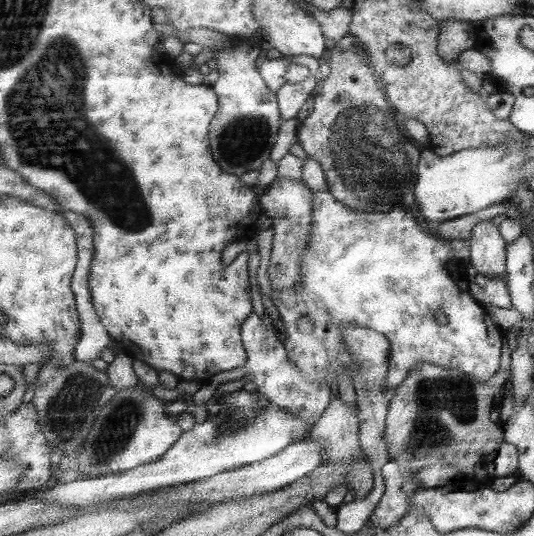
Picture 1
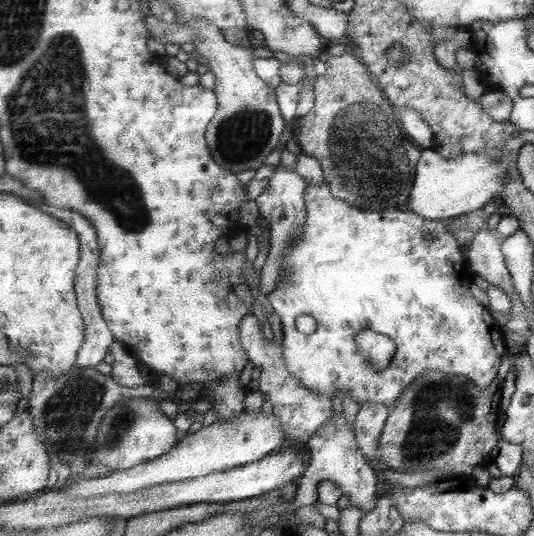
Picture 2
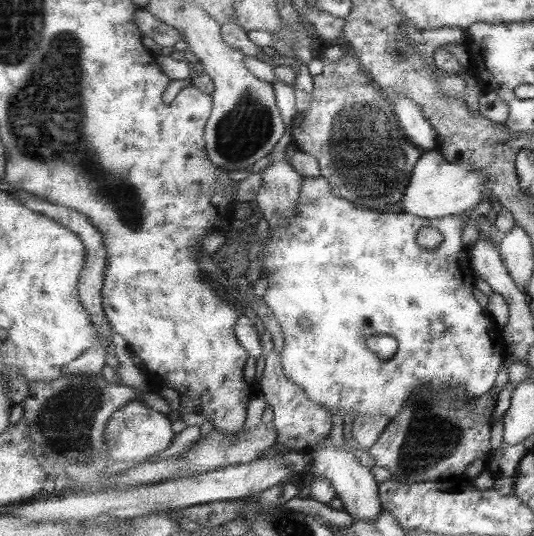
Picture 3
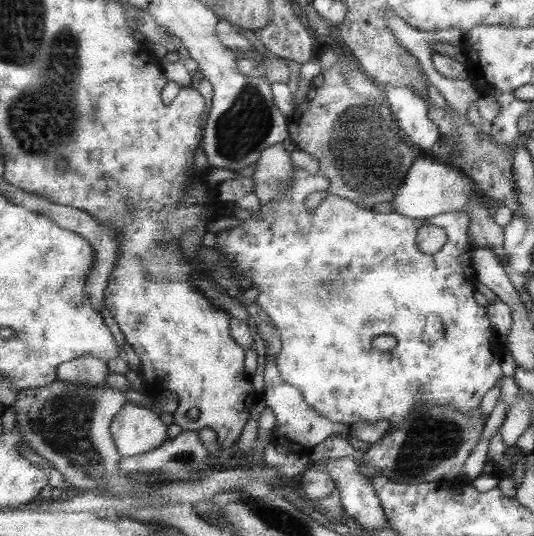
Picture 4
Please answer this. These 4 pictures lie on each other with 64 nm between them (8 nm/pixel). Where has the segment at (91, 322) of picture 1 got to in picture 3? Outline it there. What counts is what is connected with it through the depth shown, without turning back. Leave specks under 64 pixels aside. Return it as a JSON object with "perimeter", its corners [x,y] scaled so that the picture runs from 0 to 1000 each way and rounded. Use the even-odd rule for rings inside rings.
{"perimeter":[[[28,354],[28,358],[17,358],[17,362],[24,362],[28,369],[36,369],[51,388],[58,388],[66,396],[77,396],[81,403],[92,403],[92,407],[107,410],[110,418],[118,418],[122,425],[144,433],[159,448],[163,485],[159,485],[159,500],[152,507],[152,571],[159,575],[159,582],[167,586],[167,597],[182,612],[185,646],[170,649],[148,672],[140,672],[137,679],[129,679],[129,687],[122,690],[122,701],[189,701],[193,687],[200,683],[200,664],[208,660],[208,638],[212,638],[212,608],[204,604],[204,593],[197,586],[197,549],[193,549],[193,541],[197,541],[197,519],[200,519],[200,507],[204,507],[204,463],[200,463],[193,433],[182,425],[182,418],[167,403],[159,403],[155,396],[148,396],[140,388],[122,388],[122,384],[96,381],[92,373],[62,366],[62,362],[47,358],[47,354]]]}

